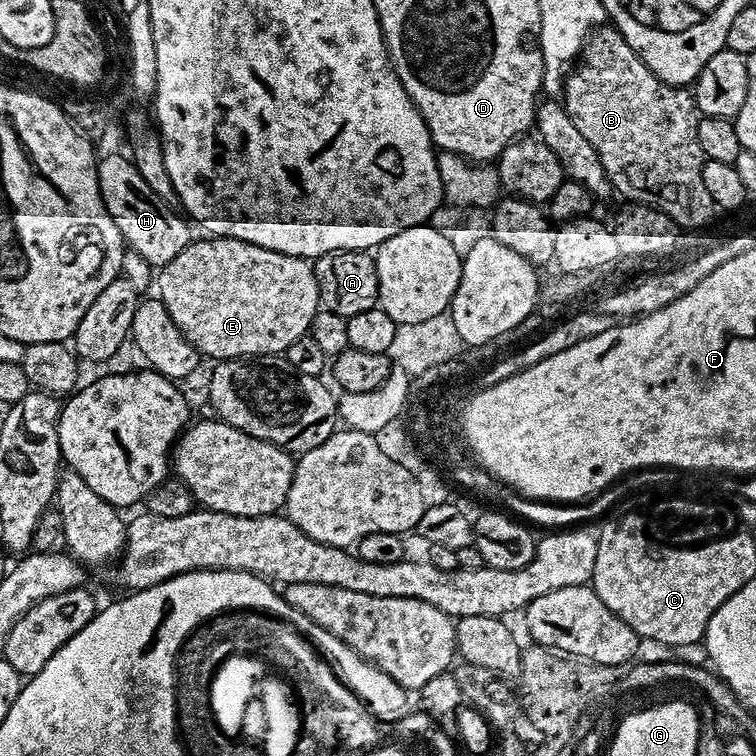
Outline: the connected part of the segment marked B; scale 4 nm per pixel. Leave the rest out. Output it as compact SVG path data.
M601 26L589 35L584 42L582 59L576 66L569 76L567 73L563 77L562 103L582 138L598 150L598 158L602 158L613 189L621 192L625 201L646 204L666 213L681 229L700 228L710 223L718 209L706 191L706 182L702 182L705 159L698 146L698 109L693 93L687 87L659 80L614 26Z

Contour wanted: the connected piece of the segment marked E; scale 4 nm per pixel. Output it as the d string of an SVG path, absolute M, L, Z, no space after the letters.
M229 236L193 239L168 264L159 269L154 284L160 292L158 299L164 303L174 326L182 330L185 338L196 347L201 357L221 360L243 360L250 356L274 356L284 353L290 342L308 335L314 314L320 307L316 269L305 257L287 256L245 240Z

